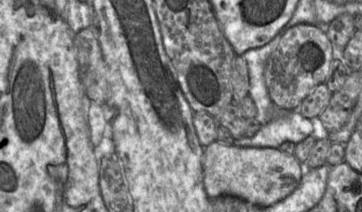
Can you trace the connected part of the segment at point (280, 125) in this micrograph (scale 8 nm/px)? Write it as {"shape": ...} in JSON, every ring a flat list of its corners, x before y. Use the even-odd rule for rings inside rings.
{"shape":[[297,110,284,115,277,115,262,125,252,136,234,139,232,145,237,147,272,147,279,148,285,141,299,143,308,136,328,137,329,132,321,126,318,116,308,119]]}

